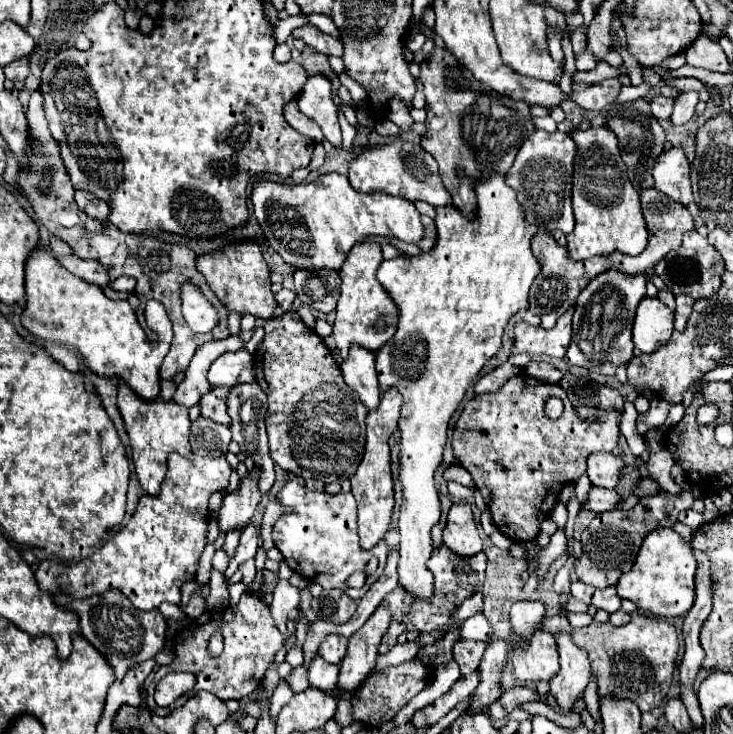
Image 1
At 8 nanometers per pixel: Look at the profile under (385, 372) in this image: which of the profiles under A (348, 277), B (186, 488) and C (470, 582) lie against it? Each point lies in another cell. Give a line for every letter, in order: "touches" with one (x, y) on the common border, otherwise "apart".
A: touches (391, 298)
B: apart
C: touches (433, 579)

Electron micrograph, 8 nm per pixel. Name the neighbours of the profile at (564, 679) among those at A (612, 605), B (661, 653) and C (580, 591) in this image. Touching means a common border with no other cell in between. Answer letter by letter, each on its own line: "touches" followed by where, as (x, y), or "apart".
A: apart
B: touches (578, 646)
C: apart

